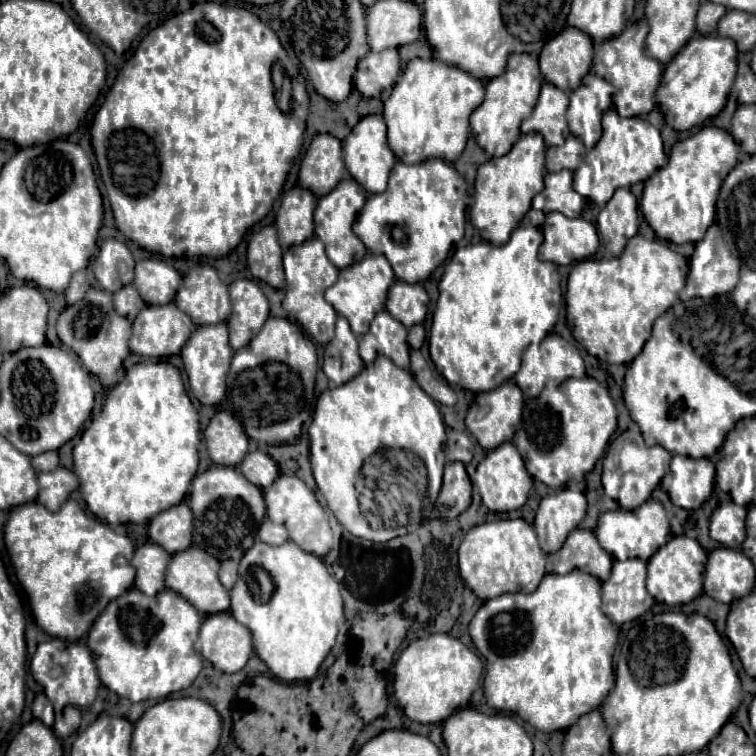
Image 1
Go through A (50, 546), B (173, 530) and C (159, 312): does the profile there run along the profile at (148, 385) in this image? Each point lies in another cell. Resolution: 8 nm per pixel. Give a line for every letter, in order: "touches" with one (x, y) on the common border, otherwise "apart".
A: touches (91, 513)
B: touches (167, 508)
C: touches (154, 359)

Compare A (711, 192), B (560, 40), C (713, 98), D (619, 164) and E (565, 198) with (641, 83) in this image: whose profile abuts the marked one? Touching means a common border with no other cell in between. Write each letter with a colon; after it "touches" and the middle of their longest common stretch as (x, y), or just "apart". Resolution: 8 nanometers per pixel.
A: apart
B: touches (593, 57)
C: touches (657, 87)
D: touches (625, 116)
E: apart

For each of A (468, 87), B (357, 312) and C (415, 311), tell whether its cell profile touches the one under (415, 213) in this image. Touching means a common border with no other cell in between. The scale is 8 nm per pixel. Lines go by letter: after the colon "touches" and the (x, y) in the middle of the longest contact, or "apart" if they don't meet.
A: touches (424, 160)
B: touches (387, 260)
C: touches (407, 281)

